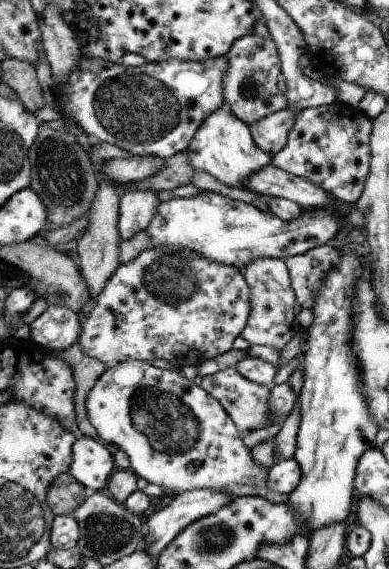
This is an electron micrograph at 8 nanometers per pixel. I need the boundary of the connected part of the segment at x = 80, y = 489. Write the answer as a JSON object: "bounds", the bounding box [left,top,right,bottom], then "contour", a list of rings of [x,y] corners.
{"bounds":[46,472,86,515],"contour":[[[64,472],[50,484],[46,494],[50,510],[58,515],[71,515],[84,503],[86,498],[84,485],[70,473]]]}

